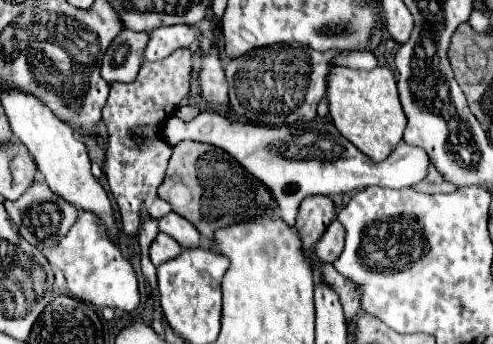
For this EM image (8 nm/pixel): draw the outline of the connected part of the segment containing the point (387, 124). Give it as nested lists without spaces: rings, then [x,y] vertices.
[[[332,66],[324,98],[338,132],[374,162],[382,162],[402,140],[406,116],[400,106],[396,78],[390,68],[376,66],[372,70],[354,70],[346,66]]]

